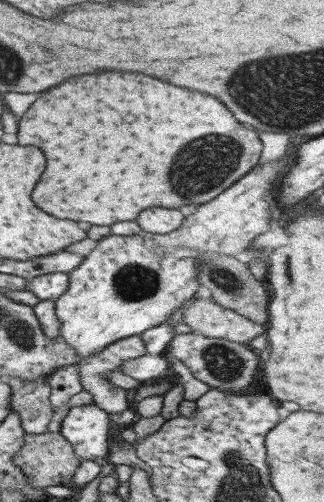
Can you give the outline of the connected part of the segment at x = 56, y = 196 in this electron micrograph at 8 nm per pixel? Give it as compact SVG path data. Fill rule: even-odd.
M119 71L71 77L45 91L17 121L17 143L21 147L39 147L47 161L31 193L33 203L55 219L91 225L131 221L147 207L175 209L211 201L261 161L262 145L256 132L235 121L233 115L209 95L173 87L141 73ZM171 171L177 171L177 187L171 181Z

